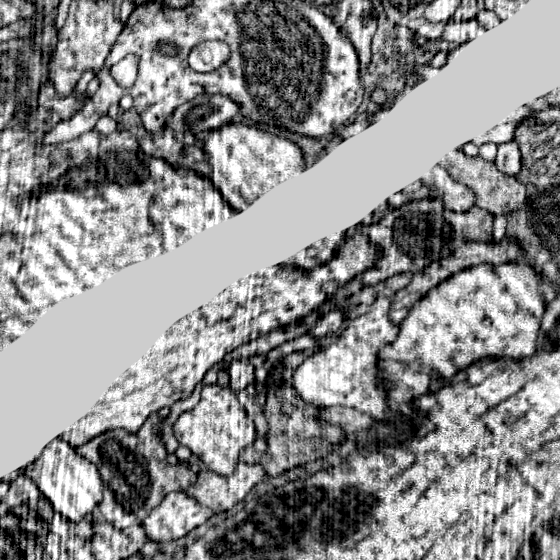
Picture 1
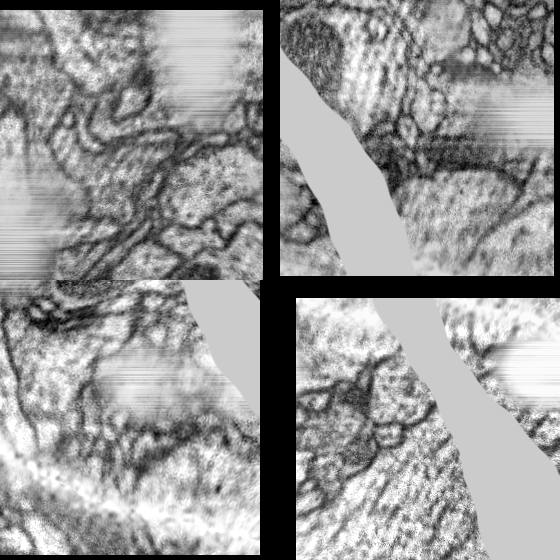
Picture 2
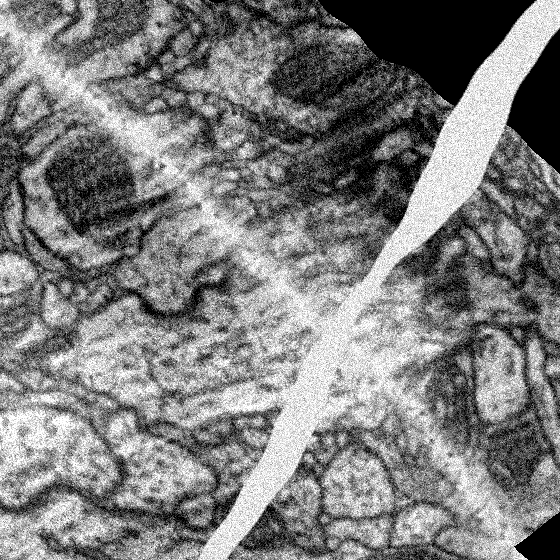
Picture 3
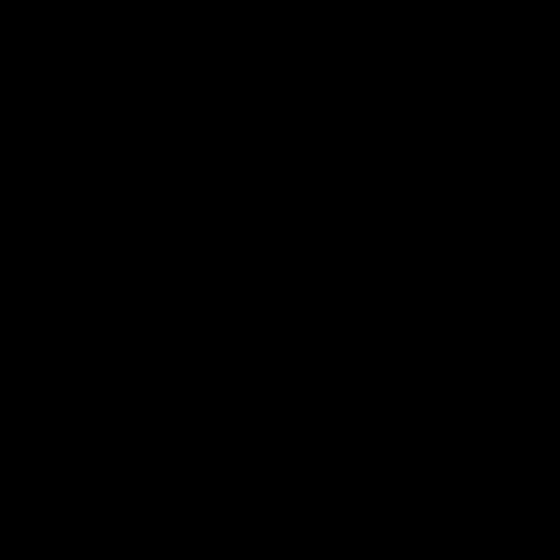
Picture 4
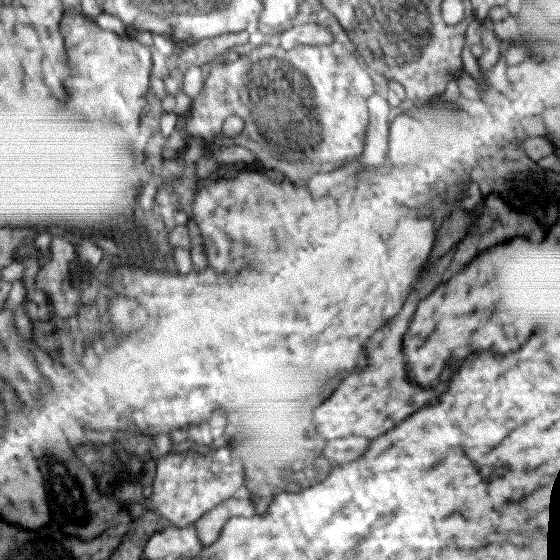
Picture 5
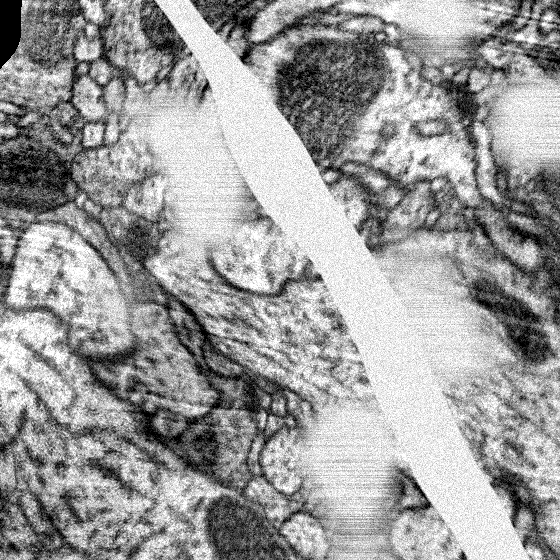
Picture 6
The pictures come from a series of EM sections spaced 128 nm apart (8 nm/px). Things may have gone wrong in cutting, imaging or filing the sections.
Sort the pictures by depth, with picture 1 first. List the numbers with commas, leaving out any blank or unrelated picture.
1, 6, 3, 5, 2

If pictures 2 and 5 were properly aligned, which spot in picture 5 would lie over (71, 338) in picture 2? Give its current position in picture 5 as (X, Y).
(124, 51)

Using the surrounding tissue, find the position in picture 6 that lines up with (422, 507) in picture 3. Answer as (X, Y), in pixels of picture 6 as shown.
(312, 512)

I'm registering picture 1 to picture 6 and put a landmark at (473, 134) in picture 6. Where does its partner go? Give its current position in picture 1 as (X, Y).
(121, 50)

